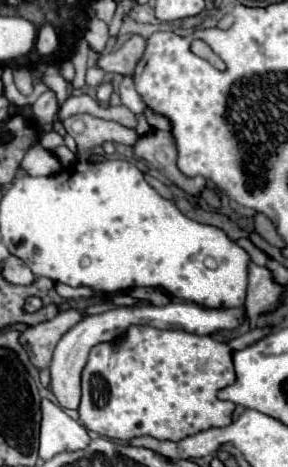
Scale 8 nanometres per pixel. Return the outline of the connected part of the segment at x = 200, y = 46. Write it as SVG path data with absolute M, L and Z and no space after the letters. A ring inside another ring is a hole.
M195 41L195 43L191 45L191 51L193 51L195 55L203 57L205 61L209 61L213 67L217 67L217 69L225 69L225 63L211 51L211 47L209 47L207 43L203 43L203 41Z

